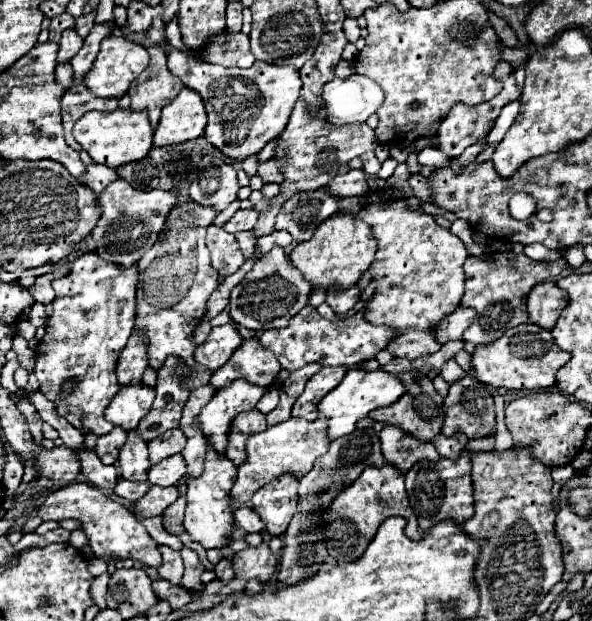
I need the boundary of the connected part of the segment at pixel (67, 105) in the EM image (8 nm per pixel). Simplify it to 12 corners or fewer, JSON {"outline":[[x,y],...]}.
{"outline":[[85,86],[69,88],[61,98],[65,140],[81,150],[71,128],[89,110],[111,112],[115,98],[99,98]]}

